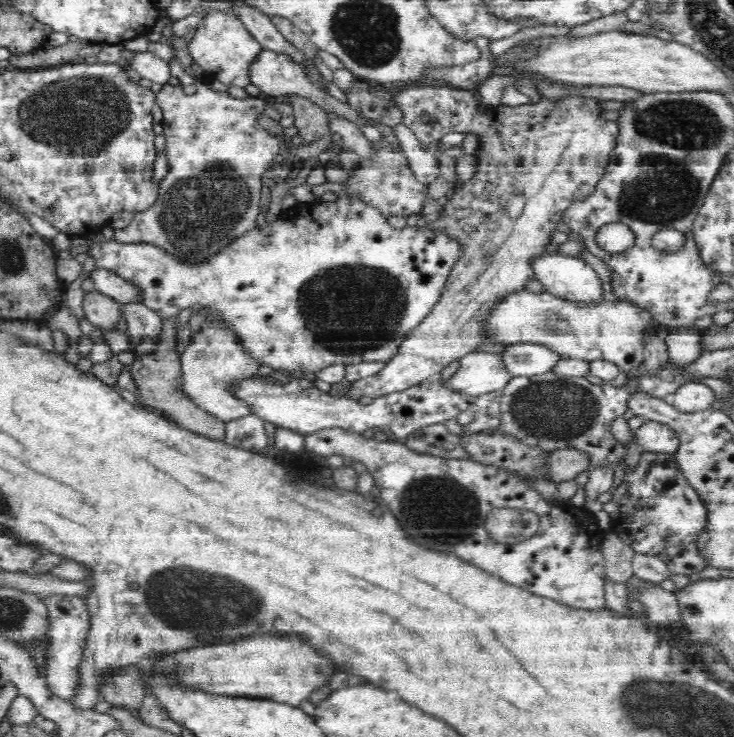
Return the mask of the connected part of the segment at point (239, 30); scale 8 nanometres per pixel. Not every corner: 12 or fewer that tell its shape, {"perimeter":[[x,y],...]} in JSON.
{"perimeter":[[214,11],[188,43],[201,72],[246,89],[265,47],[231,11]]}

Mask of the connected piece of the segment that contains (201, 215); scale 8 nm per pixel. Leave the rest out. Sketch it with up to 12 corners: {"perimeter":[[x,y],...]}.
{"perimeter":[[155,94],[169,173],[114,240],[200,266],[257,228],[269,100]]}

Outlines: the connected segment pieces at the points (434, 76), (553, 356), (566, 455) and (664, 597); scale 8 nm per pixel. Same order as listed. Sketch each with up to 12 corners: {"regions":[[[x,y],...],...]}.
{"regions":[[[490,41],[475,44],[484,52],[464,64],[426,64],[422,82],[470,92],[498,73]],[[514,343],[504,361],[514,376],[552,372],[569,357],[548,346]],[[578,448],[552,451],[554,482],[591,469],[592,454]],[[652,588],[640,596],[656,626],[681,621],[680,602],[670,591]]]}

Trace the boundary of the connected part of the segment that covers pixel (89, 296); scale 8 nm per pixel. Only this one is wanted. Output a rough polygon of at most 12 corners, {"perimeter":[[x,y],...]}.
{"perimeter":[[96,288],[85,293],[86,319],[103,330],[120,319],[119,306]]}

